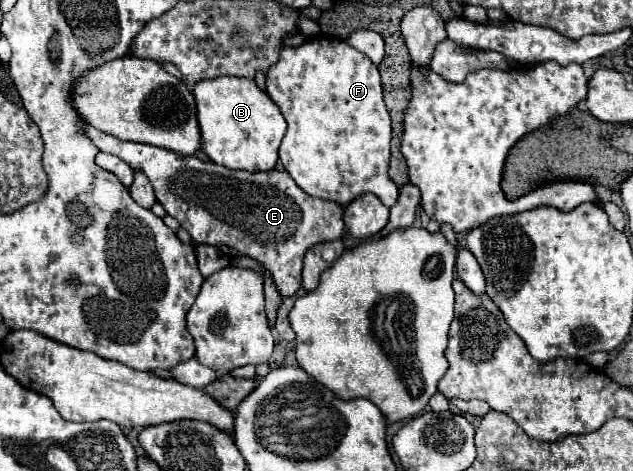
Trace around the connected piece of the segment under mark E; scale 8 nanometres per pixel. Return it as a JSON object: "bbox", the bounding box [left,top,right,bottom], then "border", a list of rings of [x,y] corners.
{"bbox":[82,125,346,299],"border":[[[88,125],[82,127],[82,131],[100,151],[112,153],[132,169],[148,175],[156,199],[166,213],[176,217],[176,221],[190,233],[194,245],[230,247],[238,255],[258,261],[270,273],[282,299],[296,295],[300,289],[304,253],[316,243],[342,239],[346,233],[342,219],[344,209],[336,201],[304,193],[288,171],[234,171],[224,165],[202,161],[194,155],[182,157],[168,149],[118,141]]]}

